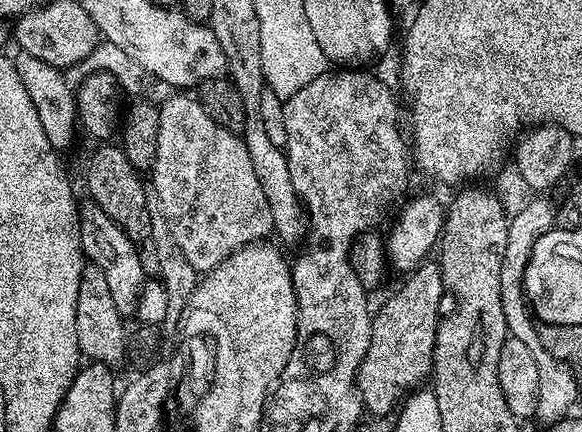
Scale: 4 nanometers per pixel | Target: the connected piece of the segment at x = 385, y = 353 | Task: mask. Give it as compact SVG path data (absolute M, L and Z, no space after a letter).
M425 261L404 276L405 284L372 316L373 336L362 368L364 410L370 416L378 412L388 416L433 370L435 333L443 315L441 295L446 294L441 269L436 262Z

